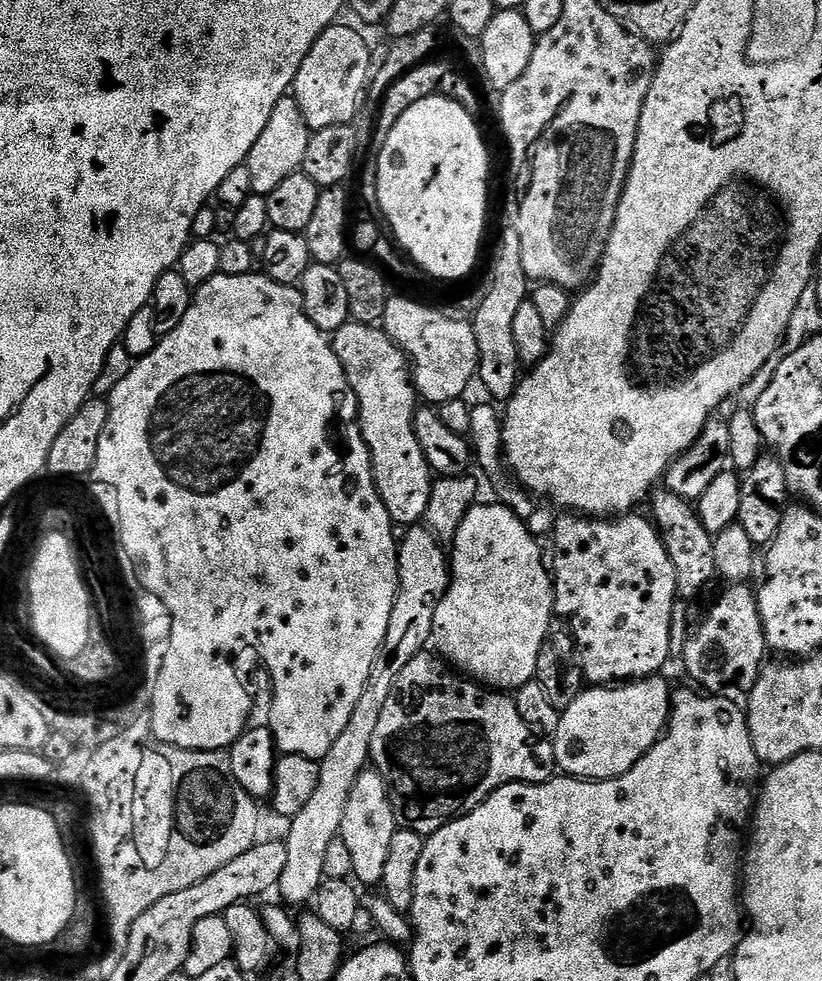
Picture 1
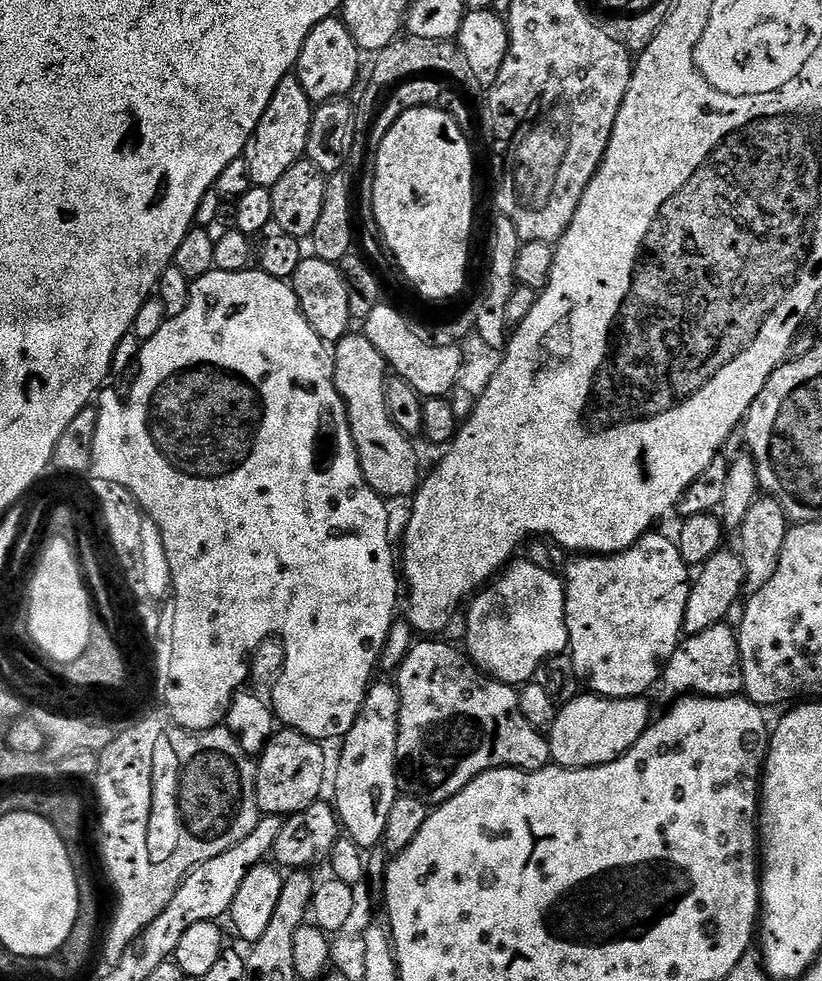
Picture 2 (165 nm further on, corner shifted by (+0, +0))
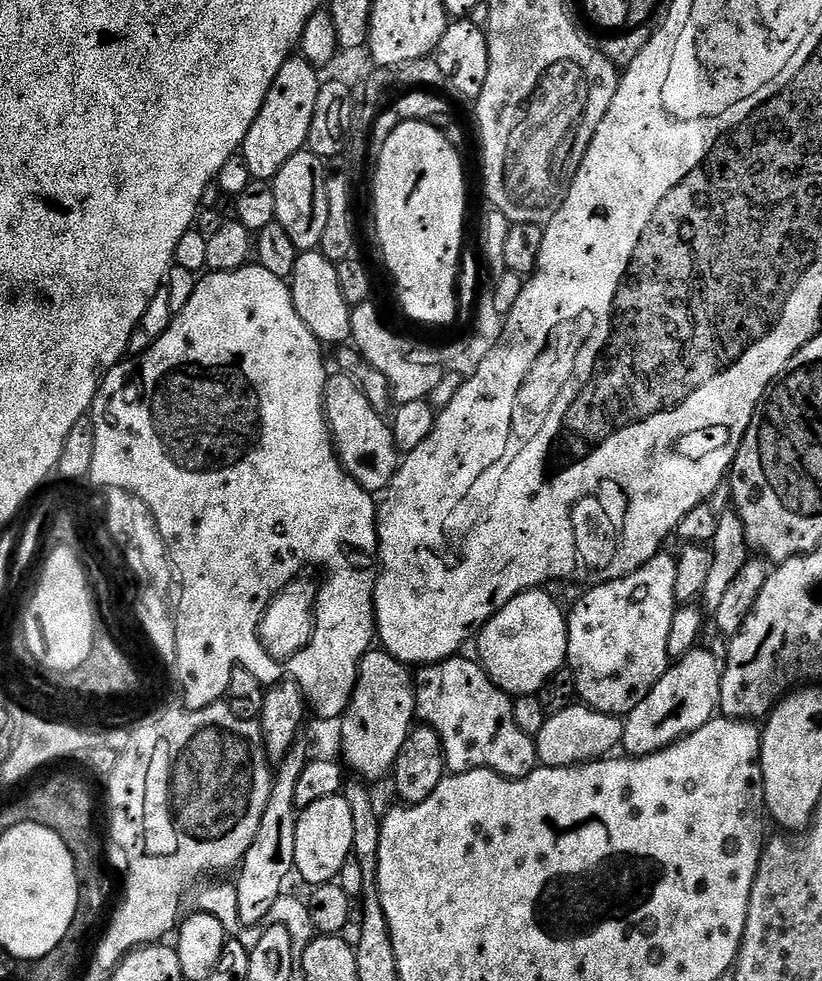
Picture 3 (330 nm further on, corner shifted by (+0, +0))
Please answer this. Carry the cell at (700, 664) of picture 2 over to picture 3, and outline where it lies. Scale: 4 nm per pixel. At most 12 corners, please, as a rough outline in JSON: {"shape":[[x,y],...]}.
{"shape":[[679,657],[623,717],[632,758],[717,715],[721,661]]}

